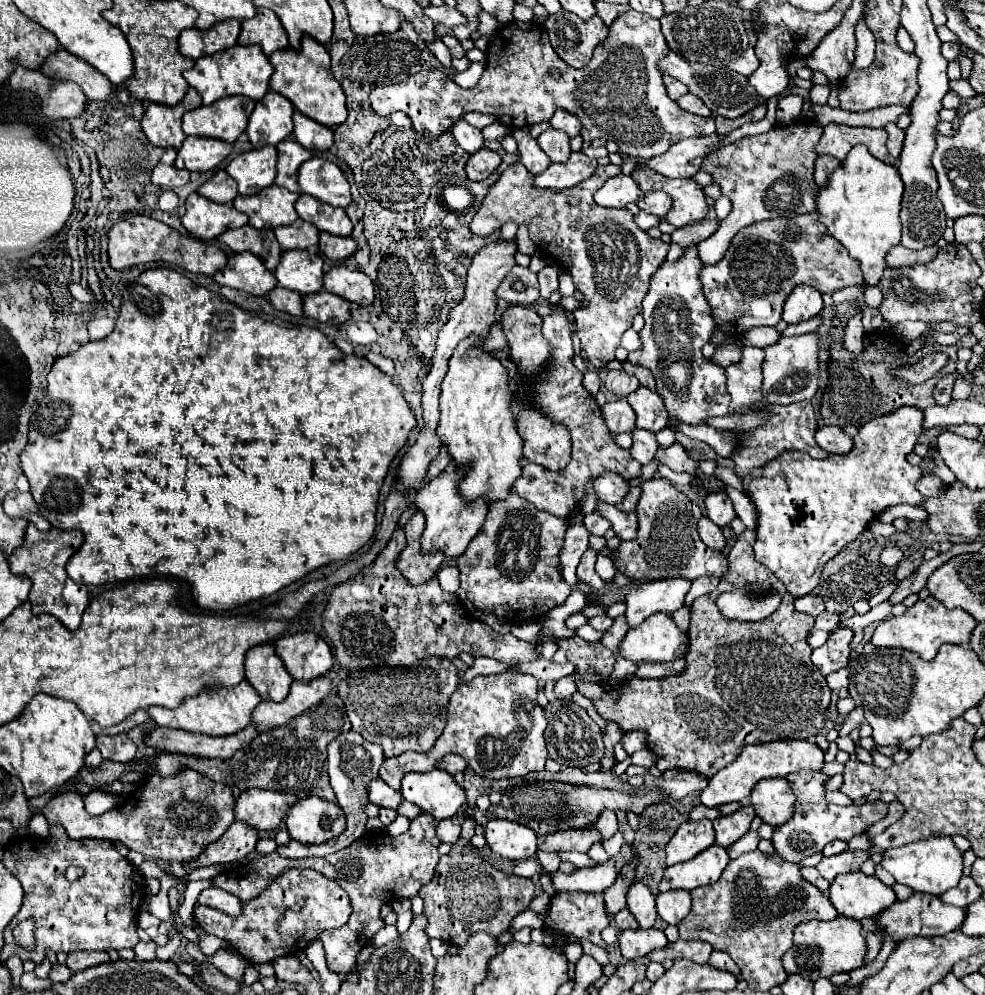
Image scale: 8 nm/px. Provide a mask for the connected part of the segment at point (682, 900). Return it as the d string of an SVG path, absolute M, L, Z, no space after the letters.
M686 890L662 892L662 894L656 896L656 908L658 908L658 916L666 924L676 926L690 912L690 892L686 892Z

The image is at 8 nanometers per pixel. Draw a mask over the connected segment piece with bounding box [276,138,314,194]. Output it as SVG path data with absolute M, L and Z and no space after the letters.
M286 138L282 140L278 146L278 176L276 176L276 184L280 188L286 188L290 192L298 192L298 182L296 182L296 174L302 162L310 160L314 156L312 150L300 146L296 140Z

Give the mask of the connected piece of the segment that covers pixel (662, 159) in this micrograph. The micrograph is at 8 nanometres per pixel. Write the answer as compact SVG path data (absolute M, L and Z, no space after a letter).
M718 134L708 136L708 138L680 140L678 144L672 144L668 152L654 156L650 160L638 162L636 168L650 168L668 178L690 178L700 170L702 160L716 146L718 140L720 140Z

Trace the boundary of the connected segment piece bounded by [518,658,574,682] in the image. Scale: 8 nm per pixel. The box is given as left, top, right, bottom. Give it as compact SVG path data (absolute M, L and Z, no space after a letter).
M534 660L534 662L524 662L518 672L530 672L532 676L536 676L538 680L546 682L546 680L560 680L568 674L574 672L574 664L566 662L566 664L556 664L556 662L546 662L546 660Z

